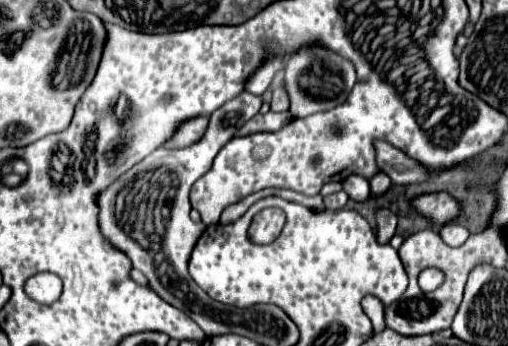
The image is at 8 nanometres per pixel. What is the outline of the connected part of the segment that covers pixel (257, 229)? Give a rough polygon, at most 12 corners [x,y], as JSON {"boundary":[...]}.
{"boundary":[[263,210],[249,228],[253,242],[273,242],[281,232],[285,214]]}

